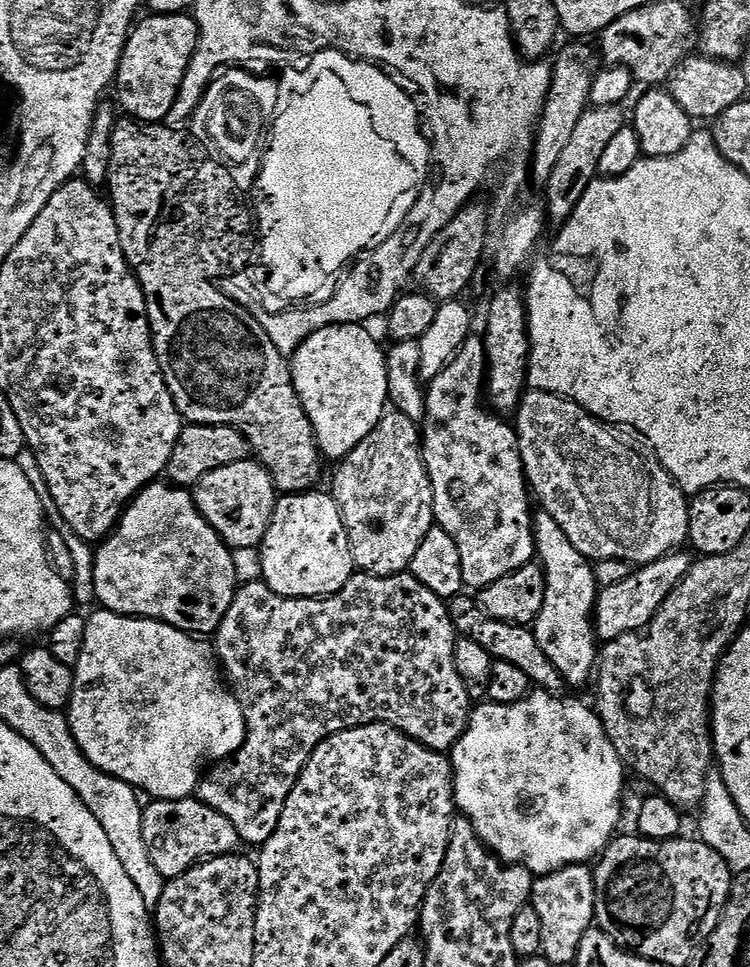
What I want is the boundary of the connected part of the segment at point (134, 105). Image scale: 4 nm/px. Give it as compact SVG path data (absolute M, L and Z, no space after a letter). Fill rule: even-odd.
M141 19L136 27L131 29L128 42L124 46L124 52L120 55L120 65L116 67L114 77L114 89L116 96L120 99L122 107L128 111L129 117L140 122L160 122L168 115L174 101L174 80L172 84L172 63L179 58L180 52L172 48L172 28L168 24L159 24L156 20Z

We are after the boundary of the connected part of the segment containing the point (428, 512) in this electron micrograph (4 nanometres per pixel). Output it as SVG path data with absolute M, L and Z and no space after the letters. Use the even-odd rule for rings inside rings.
M388 410L381 415L380 420L372 430L349 453L343 457L335 465L336 473L332 476L332 488L330 487L330 495L334 503L338 506L338 510L342 516L344 528L348 532L348 549L352 552L352 563L361 573L371 574L374 576L394 576L403 573L409 567L416 547L424 537L430 525L433 523L432 514L432 495L431 481L428 479L428 472L424 469L424 460L422 457L421 447L418 445L418 428L417 425L407 417L406 414L397 410Z

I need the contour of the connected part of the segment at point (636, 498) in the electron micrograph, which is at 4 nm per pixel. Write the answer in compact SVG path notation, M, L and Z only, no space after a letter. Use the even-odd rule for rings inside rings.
M528 390L514 413L514 427L531 495L540 499L539 507L554 518L578 554L590 562L612 559L623 560L628 566L652 564L688 540L690 500L684 489L659 460L644 457L638 449L631 448L619 431L591 416L582 406L564 396Z

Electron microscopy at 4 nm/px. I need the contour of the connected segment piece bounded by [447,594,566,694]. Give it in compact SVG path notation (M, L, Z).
M459 594L453 597L447 605L452 626L461 637L468 637L478 643L482 649L489 652L493 660L510 662L510 666L518 666L518 670L522 670L522 674L526 674L526 678L537 689L557 694L565 691L564 679L558 674L554 664L546 658L546 654L542 654L542 648L538 646L535 631L531 627L492 620L484 615L479 603L473 597L471 600L466 595Z

